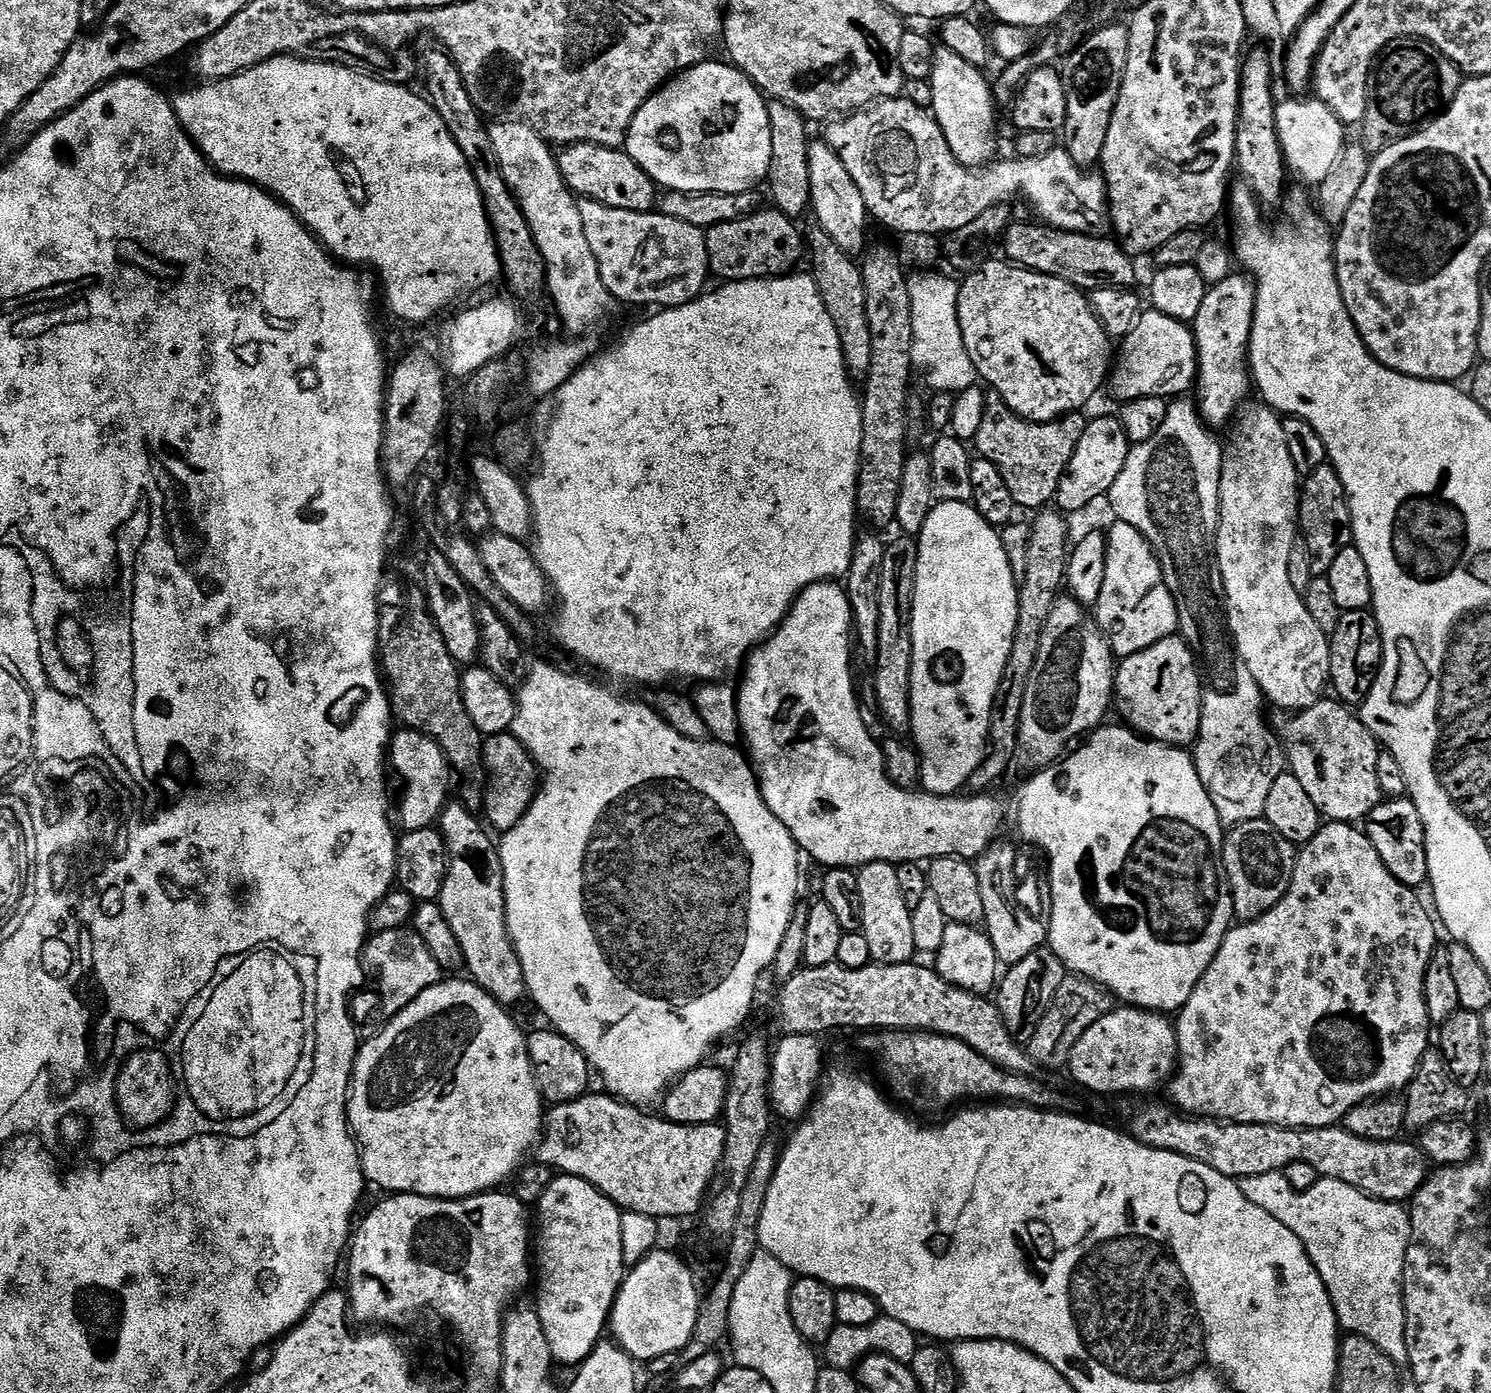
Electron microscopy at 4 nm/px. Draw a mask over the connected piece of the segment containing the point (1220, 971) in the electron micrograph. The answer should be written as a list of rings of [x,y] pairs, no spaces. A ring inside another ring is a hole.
[[[1328,822],[1321,826],[1316,836],[1299,849],[1294,878],[1282,902],[1262,914],[1259,920],[1245,920],[1229,928],[1218,954],[1214,954],[1214,962],[1210,962],[1198,986],[1194,986],[1194,994],[1190,994],[1175,1017],[1178,1063],[1172,1079],[1166,1085],[1167,1099],[1181,1113],[1197,1118],[1223,1120],[1230,1124],[1331,1128],[1339,1125],[1344,1115],[1362,1102],[1403,1093],[1414,1078],[1422,1058],[1430,1051],[1424,979],[1432,954],[1438,947],[1437,921],[1429,909],[1429,913],[1424,909],[1423,902],[1416,896],[1419,895],[1413,889],[1398,882],[1398,878],[1386,870],[1382,858],[1378,858],[1378,850],[1374,850],[1370,838],[1355,823]]]

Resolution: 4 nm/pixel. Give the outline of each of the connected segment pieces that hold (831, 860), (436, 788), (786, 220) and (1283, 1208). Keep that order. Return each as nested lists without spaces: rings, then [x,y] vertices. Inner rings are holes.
[[[824,580],[821,584],[812,584],[801,590],[785,618],[775,632],[758,648],[753,648],[742,668],[744,681],[738,684],[737,714],[738,728],[744,731],[744,740],[748,743],[746,755],[753,768],[756,779],[760,782],[760,793],[764,796],[766,806],[786,826],[786,830],[796,839],[796,843],[805,857],[813,856],[825,869],[851,868],[859,870],[865,864],[873,864],[881,860],[887,864],[911,864],[928,862],[938,856],[958,856],[962,860],[975,861],[997,839],[1000,832],[1000,804],[992,794],[957,794],[955,796],[932,796],[929,792],[917,790],[907,792],[899,788],[884,773],[884,756],[860,713],[860,700],[856,697],[856,684],[852,681],[852,648],[854,652],[854,629],[852,627],[852,611],[847,591],[839,583]]]
[[[401,727],[390,741],[390,768],[404,779],[404,805],[400,808],[400,820],[398,816],[399,827],[404,832],[433,827],[450,802],[452,780],[454,784],[452,764],[442,746],[417,728]]]
[[[774,206],[750,214],[746,218],[738,218],[738,222],[722,222],[722,226],[714,226],[704,233],[706,250],[708,251],[708,267],[713,277],[721,276],[724,282],[734,280],[766,280],[778,276],[787,276],[792,268],[806,252],[806,240],[796,229],[797,221],[793,217],[782,214]]]
[[[1283,1172],[1254,1174],[1254,1178],[1242,1178],[1238,1183],[1242,1194],[1246,1194],[1246,1198],[1254,1202],[1254,1206],[1262,1206],[1262,1210],[1266,1210],[1266,1214],[1274,1217],[1278,1224],[1286,1226],[1286,1230],[1294,1230],[1294,1234],[1302,1242],[1306,1254],[1314,1262],[1330,1294],[1341,1329],[1345,1333],[1374,1342],[1374,1346],[1378,1346],[1378,1350],[1382,1350],[1382,1354],[1390,1357],[1397,1366],[1407,1365],[1404,1263],[1408,1253],[1408,1243],[1412,1237],[1409,1209],[1400,1202],[1376,1200],[1364,1192],[1355,1193],[1356,1236],[1348,1236],[1352,1232],[1351,1226],[1348,1225],[1348,1204],[1340,1200],[1342,1186],[1336,1180],[1322,1178],[1305,1192],[1295,1192],[1290,1182],[1286,1182]]]

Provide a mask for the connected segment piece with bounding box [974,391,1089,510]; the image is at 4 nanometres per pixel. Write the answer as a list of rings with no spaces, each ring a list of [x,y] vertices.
[[[988,392],[986,414],[982,414],[982,426],[978,429],[974,448],[980,451],[977,452],[979,459],[989,460],[994,462],[994,466],[998,466],[998,474],[1002,474],[1002,478],[1006,481],[1006,490],[1010,490],[1017,509],[1044,510],[1055,501],[1058,482],[1062,482],[1062,474],[1066,474],[1066,466],[1070,466],[1070,458],[1074,458],[1074,450],[1078,447],[1078,441],[1082,439],[1082,430],[1086,430],[1088,425],[1089,417],[1084,415],[1083,411],[1078,411],[1050,422],[1023,420],[1004,405],[1004,399],[997,392]]]

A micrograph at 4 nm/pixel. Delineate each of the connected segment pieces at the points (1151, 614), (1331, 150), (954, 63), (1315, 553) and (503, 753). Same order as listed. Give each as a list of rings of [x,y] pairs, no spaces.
[[[1117,520],[1106,532],[1106,579],[1094,606],[1094,619],[1100,633],[1112,648],[1112,655],[1123,658],[1138,654],[1167,636],[1177,635],[1180,615],[1176,599],[1166,586],[1160,560],[1151,542],[1126,522]]]
[[[1309,98],[1281,99],[1276,106],[1276,129],[1280,139],[1280,149],[1284,151],[1284,163],[1292,168],[1302,179],[1313,186],[1319,186],[1344,153],[1346,126],[1321,100]]]
[[[940,46],[936,49],[932,89],[934,102],[931,113],[954,154],[954,158],[967,168],[983,168],[997,159],[996,112],[998,105],[993,99],[993,85],[979,68],[970,66],[966,58],[958,58],[954,50]]]
[[[1329,463],[1318,466],[1318,470],[1303,477],[1298,532],[1306,542],[1306,550],[1310,550],[1310,570],[1313,577],[1327,576],[1334,558],[1338,558],[1342,550],[1353,547],[1352,511],[1348,505],[1346,486],[1342,486],[1342,478],[1338,478]]]
[[[510,732],[485,739],[483,760],[486,775],[484,816],[491,829],[503,834],[513,829],[528,812],[540,784],[539,769]]]

